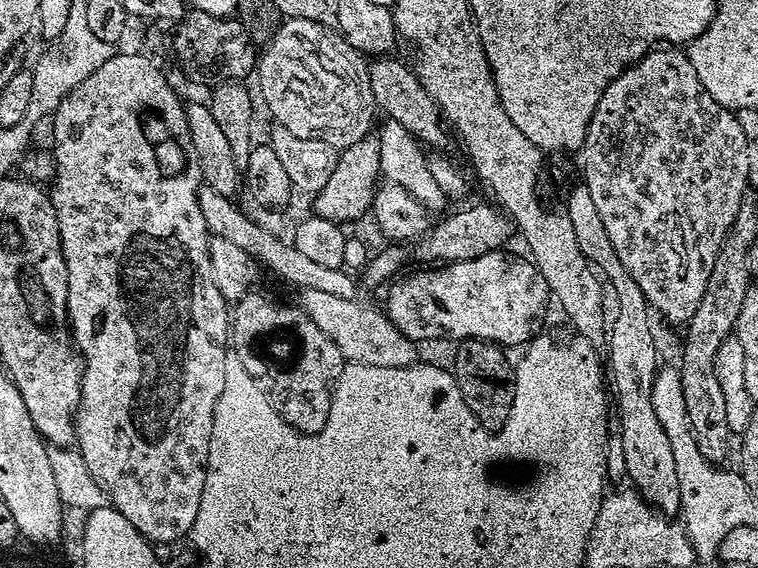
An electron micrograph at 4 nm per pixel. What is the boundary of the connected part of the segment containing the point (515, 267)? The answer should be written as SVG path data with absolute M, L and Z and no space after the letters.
M504 250L487 252L476 259L420 270L424 272L395 281L387 289L388 298L384 305L386 315L413 342L442 337L452 338L455 342L477 340L496 343L506 348L529 343L539 331L537 328L546 312L546 304L550 302L550 293L546 280L535 264L506 253Z

